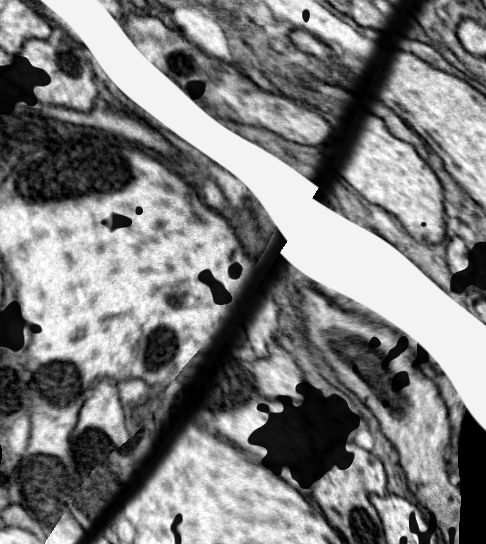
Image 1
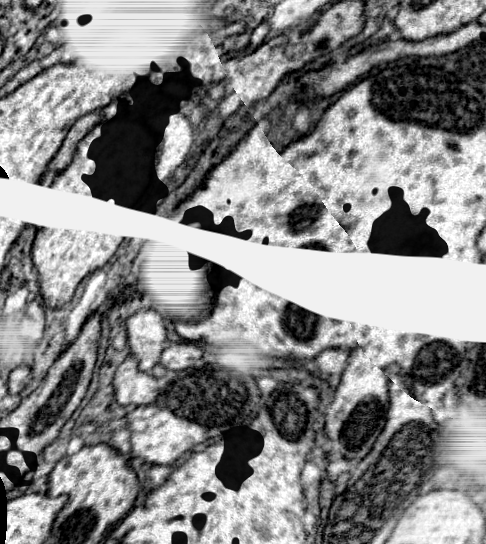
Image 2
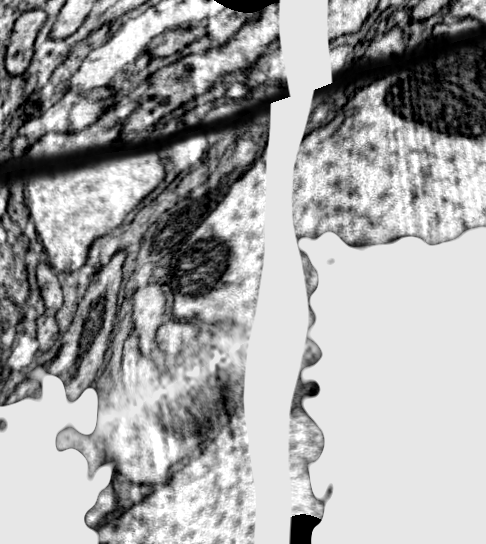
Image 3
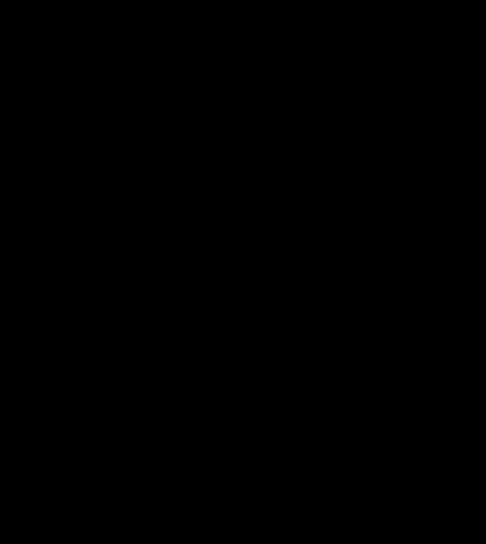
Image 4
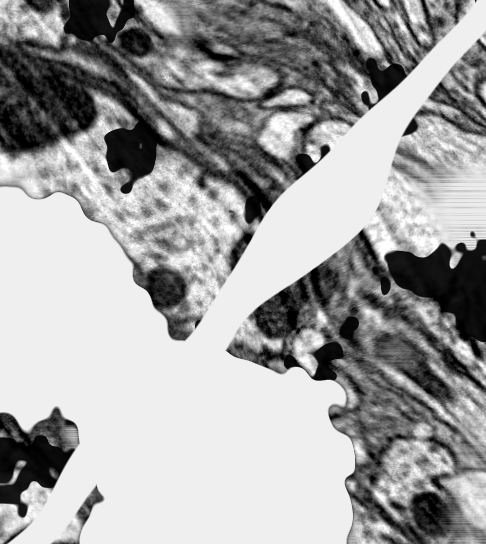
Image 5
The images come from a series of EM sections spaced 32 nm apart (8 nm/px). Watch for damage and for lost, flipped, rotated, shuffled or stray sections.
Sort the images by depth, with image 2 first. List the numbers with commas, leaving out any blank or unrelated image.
2, 1, 5, 3

